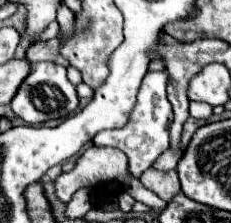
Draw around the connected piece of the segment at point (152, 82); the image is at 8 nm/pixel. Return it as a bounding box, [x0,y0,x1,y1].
[93,71,173,177]

